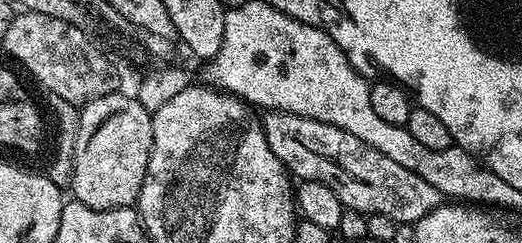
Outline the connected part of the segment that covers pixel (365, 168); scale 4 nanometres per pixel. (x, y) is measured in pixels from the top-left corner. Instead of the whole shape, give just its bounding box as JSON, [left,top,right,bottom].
[260,111,444,226]

